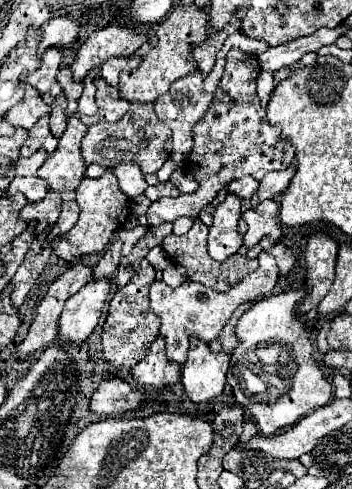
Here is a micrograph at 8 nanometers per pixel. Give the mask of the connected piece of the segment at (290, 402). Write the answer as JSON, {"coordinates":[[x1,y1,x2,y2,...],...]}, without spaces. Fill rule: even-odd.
{"coordinates":[[304,289,280,293,280,295,268,297,264,301,258,301,250,311,246,311,238,319,236,337,238,337,240,345,234,349,234,353,230,357,228,385,234,391,236,403,254,419,254,423,260,427,262,435,278,433,280,429,300,421,304,415,312,413,314,409,324,407,332,397,332,385,328,383,318,361,314,359,314,347,312,347,310,335,296,317,296,305,300,305,302,299,304,299]]}

